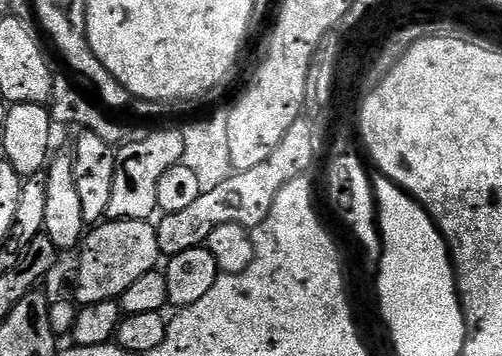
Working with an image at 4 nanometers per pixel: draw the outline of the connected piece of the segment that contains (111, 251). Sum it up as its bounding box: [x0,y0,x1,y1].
[75,219,161,304]

